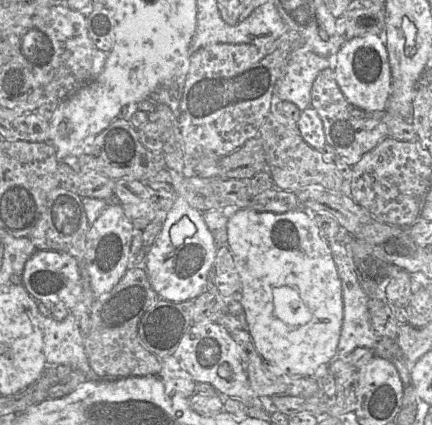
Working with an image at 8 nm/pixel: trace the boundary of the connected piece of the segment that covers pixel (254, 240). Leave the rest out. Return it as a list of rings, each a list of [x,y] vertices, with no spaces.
[[[248,208],[236,210],[228,219],[227,243],[223,246],[218,246],[214,269],[218,293],[223,298],[234,298],[241,301],[249,325],[249,333],[253,338],[255,348],[272,373],[312,377],[320,366],[330,363],[336,357],[344,318],[342,283],[329,243],[321,236],[319,228],[309,211],[296,209],[285,213],[273,213],[268,211],[255,211]]]

